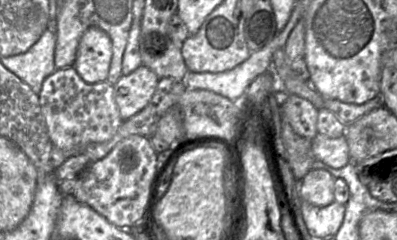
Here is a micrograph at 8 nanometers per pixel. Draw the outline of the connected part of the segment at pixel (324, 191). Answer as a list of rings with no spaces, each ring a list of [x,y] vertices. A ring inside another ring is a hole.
[[[311,169],[299,183],[300,199],[317,207],[326,207],[335,201],[336,178],[325,169]]]

